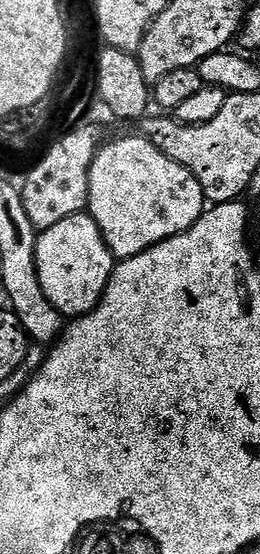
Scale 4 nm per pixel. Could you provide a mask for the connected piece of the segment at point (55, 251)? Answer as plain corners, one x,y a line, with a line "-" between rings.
75,213
43,230
36,239
36,266
42,291
65,318
75,319
100,302
114,268
114,258
91,213

